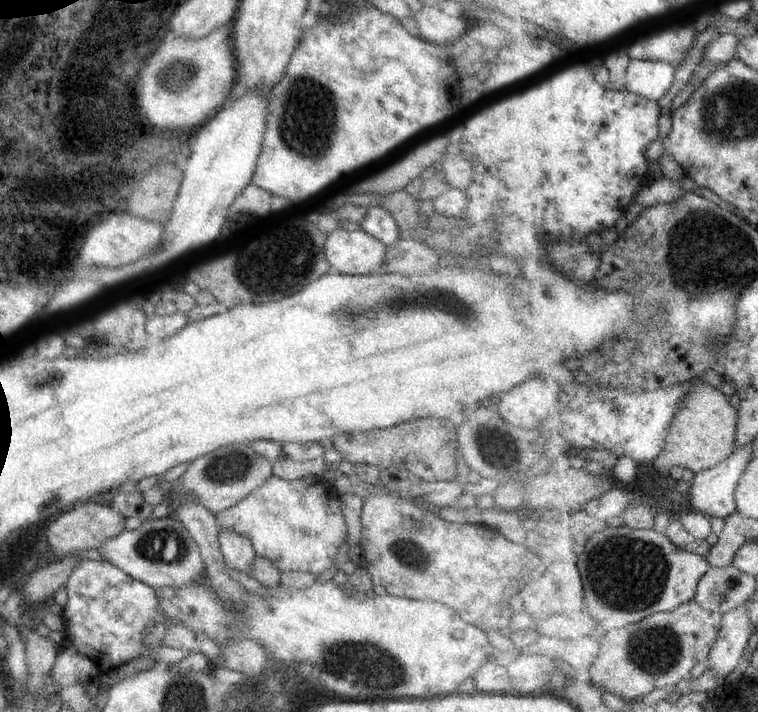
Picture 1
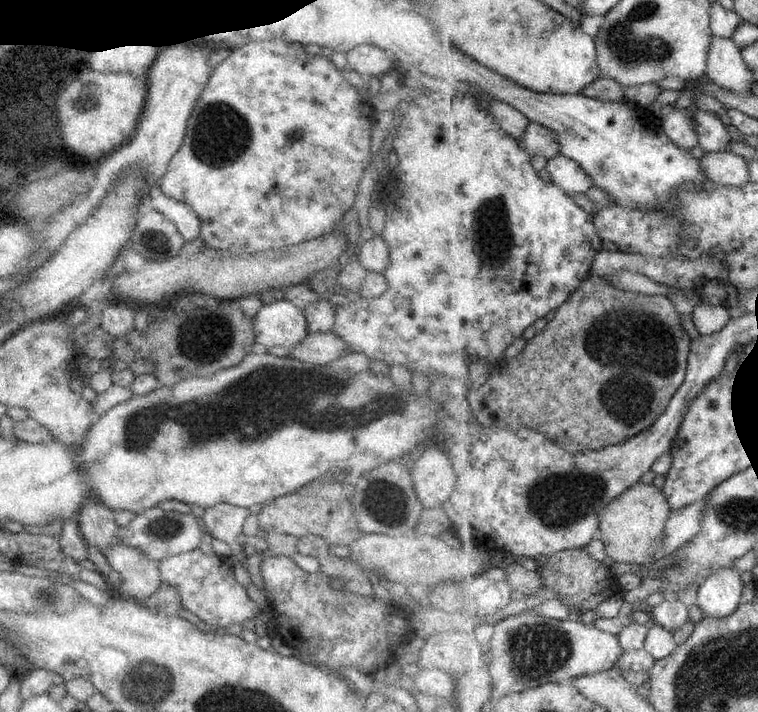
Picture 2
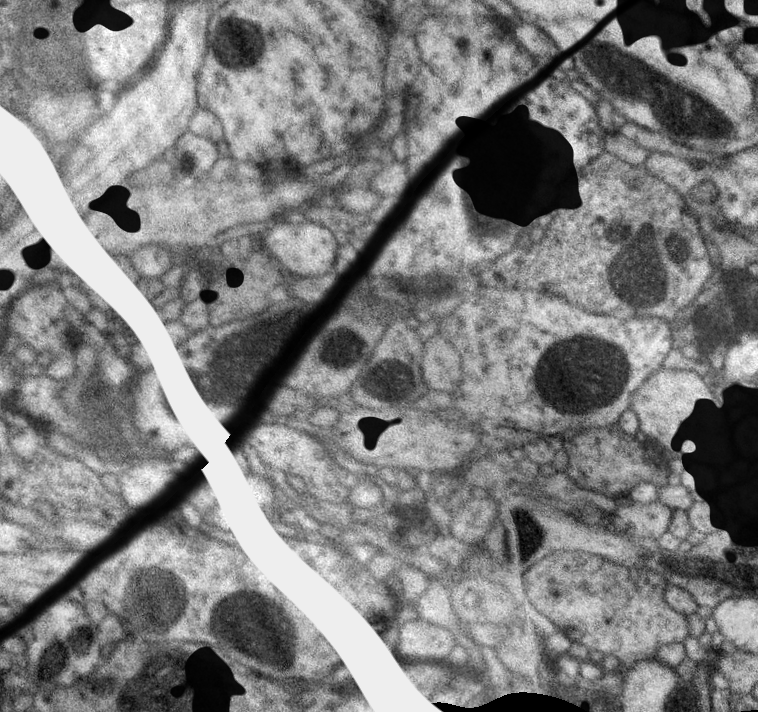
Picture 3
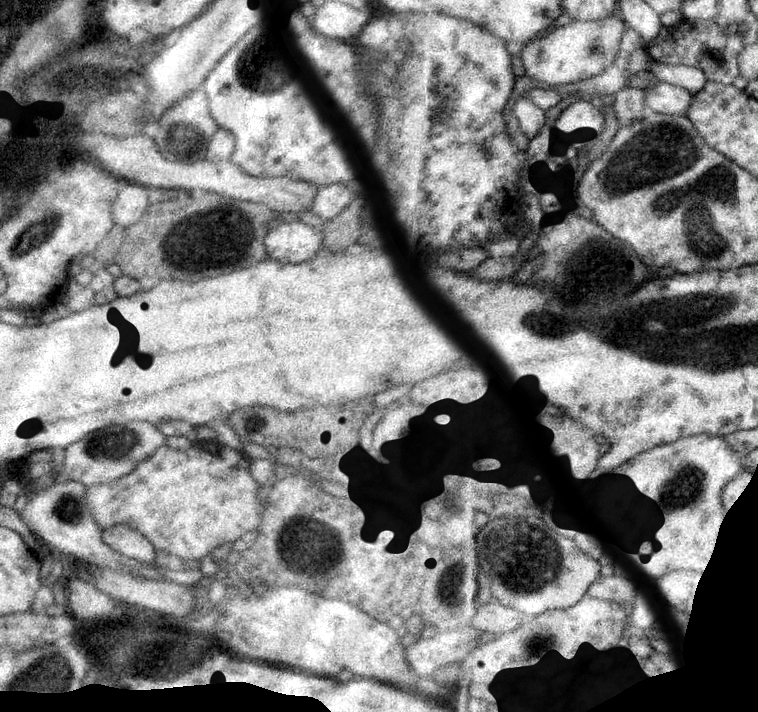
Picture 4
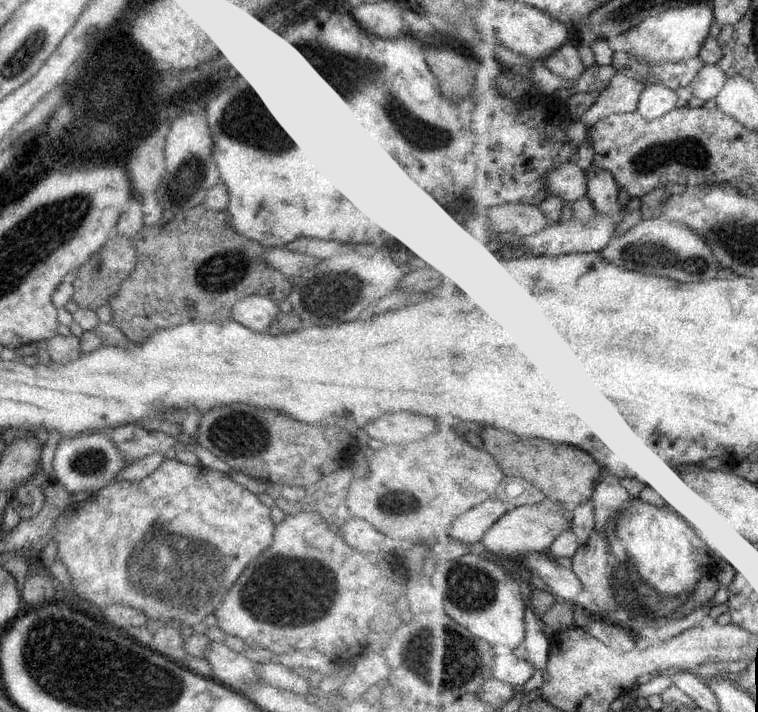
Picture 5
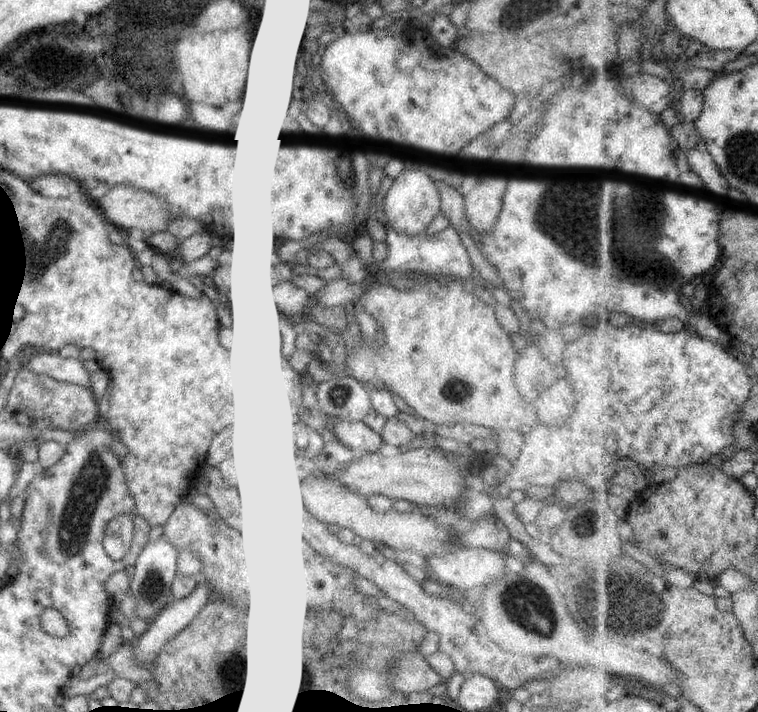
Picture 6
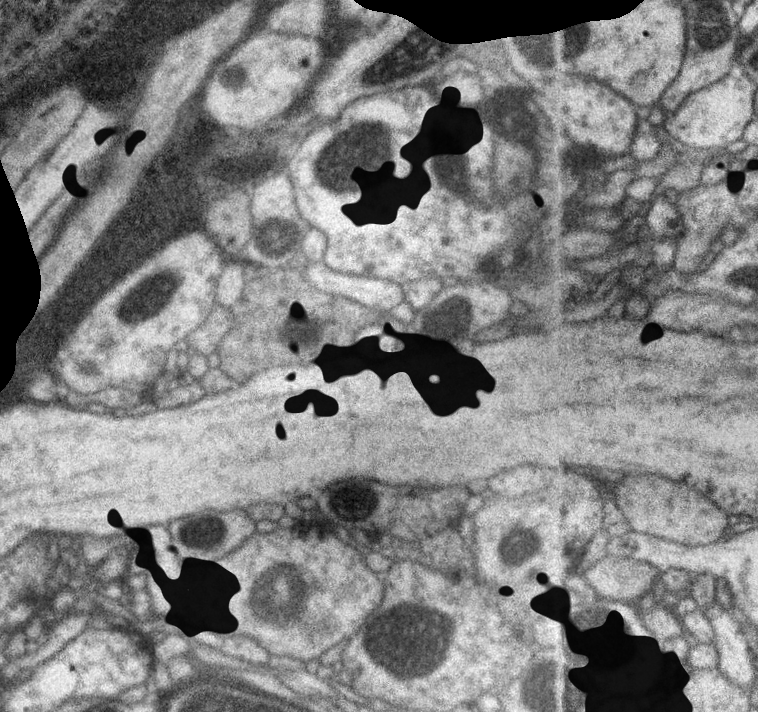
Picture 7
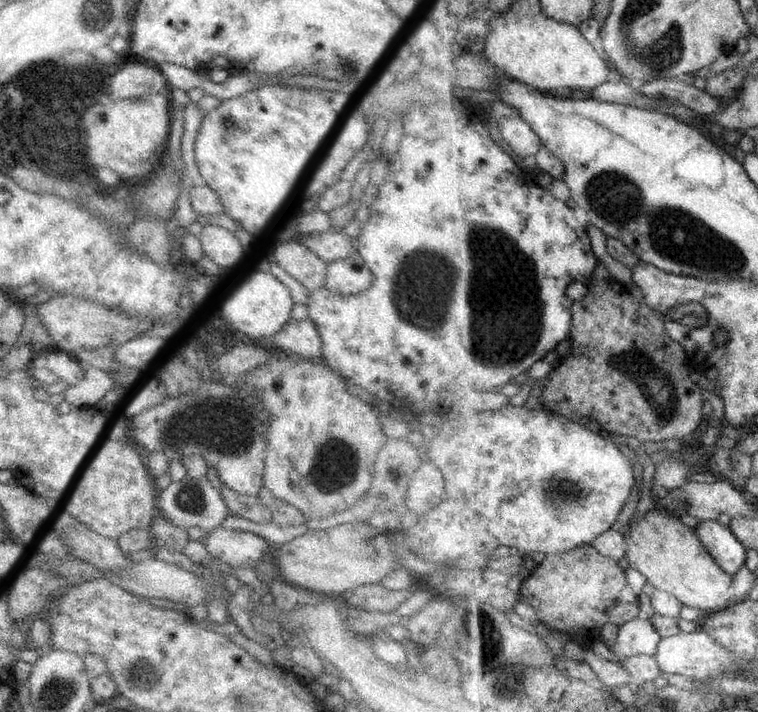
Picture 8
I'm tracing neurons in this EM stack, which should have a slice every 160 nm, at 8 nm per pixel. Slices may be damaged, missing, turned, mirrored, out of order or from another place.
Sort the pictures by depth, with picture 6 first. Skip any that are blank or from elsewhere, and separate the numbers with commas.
6, 8, 3, 2, 1, 4, 7, 5

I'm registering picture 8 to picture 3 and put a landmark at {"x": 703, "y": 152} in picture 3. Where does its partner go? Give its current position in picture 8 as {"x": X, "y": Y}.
{"x": 706, "y": 277}

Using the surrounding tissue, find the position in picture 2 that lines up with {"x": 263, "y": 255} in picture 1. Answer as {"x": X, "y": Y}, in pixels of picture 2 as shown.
{"x": 193, "y": 325}

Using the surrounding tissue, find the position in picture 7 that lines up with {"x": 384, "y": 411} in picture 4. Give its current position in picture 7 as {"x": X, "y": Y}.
{"x": 475, "y": 505}

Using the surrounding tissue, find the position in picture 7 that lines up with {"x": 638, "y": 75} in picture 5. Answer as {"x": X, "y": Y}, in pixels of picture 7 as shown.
{"x": 704, "y": 138}

